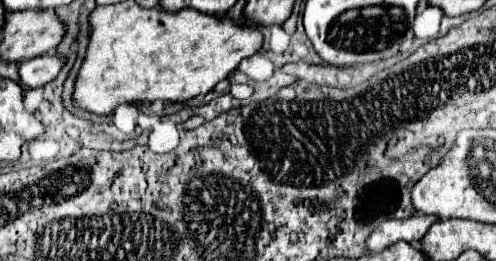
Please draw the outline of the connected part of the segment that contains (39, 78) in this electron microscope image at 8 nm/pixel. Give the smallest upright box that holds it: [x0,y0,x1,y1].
[21,54,67,88]

